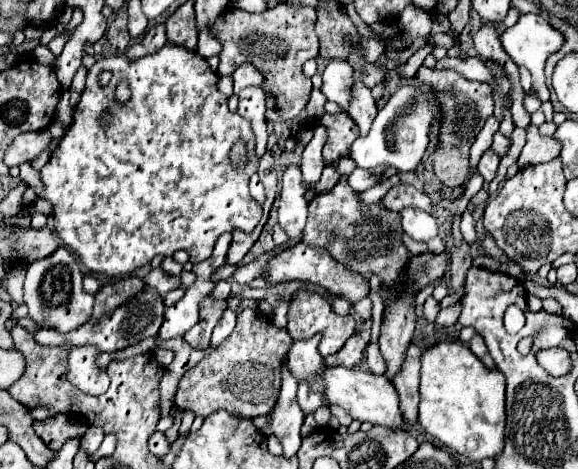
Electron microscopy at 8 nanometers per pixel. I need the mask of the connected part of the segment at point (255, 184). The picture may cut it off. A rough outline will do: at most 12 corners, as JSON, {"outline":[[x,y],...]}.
{"outline":[[257,172],[251,176],[251,196],[257,204],[265,202],[265,188]]}

